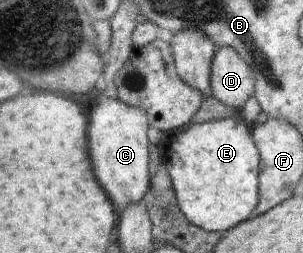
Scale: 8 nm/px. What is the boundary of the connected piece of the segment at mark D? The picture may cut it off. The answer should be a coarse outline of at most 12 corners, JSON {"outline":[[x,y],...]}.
{"outline":[[220,46],[210,94],[239,111],[257,76],[232,46]]}

